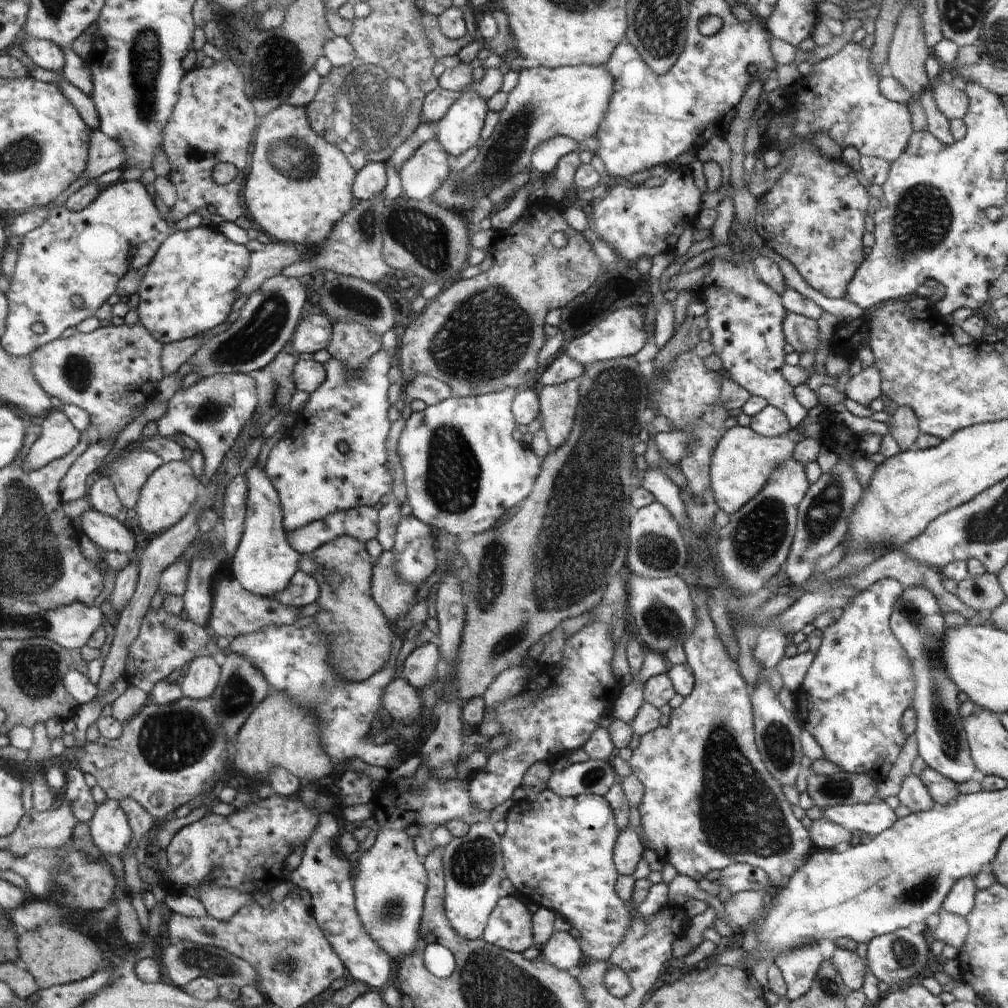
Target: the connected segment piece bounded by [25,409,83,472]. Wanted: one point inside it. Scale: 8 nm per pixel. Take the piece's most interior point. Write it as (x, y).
(60, 437)

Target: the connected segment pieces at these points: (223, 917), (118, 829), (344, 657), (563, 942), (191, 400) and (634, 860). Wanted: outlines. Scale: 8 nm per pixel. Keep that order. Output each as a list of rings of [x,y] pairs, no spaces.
[[[210,882],[202,886],[200,901],[212,918],[217,918],[220,922],[230,922],[234,916],[242,910],[242,906],[255,902],[253,893],[242,892],[236,888],[218,888]]]
[[[108,798],[99,808],[93,821],[92,836],[102,852],[122,854],[132,841],[133,824],[121,801]]]
[[[342,535],[334,538],[334,542],[326,542],[314,554],[320,569],[312,576],[320,583],[321,597],[317,601],[320,611],[313,624],[333,639],[334,670],[346,682],[362,682],[379,675],[393,664],[398,644],[385,611],[370,596],[372,560],[365,542]]]
[[[555,930],[540,949],[540,956],[558,970],[574,971],[584,961],[579,940],[568,931]]]
[[[244,373],[201,378],[187,390],[177,391],[168,403],[167,413],[159,419],[161,434],[173,438],[176,434],[187,434],[200,444],[207,460],[206,474],[201,482],[208,486],[234,448],[246,422],[256,413],[259,405],[256,380],[253,374]]]
[[[632,824],[620,832],[616,848],[613,850],[613,861],[616,863],[620,875],[630,876],[634,874],[645,851],[642,845]]]

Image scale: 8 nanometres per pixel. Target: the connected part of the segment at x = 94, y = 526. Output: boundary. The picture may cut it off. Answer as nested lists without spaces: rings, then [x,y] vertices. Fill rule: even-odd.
[[[94,509],[86,511],[83,519],[83,532],[103,554],[114,551],[132,554],[136,550],[136,535],[120,520]]]

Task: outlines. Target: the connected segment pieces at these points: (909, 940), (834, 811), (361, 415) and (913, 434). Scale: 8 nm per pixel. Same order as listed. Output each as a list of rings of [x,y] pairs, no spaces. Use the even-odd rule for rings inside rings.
[[[902,928],[902,930],[894,930],[893,933],[874,937],[872,941],[867,942],[867,946],[866,958],[870,970],[879,981],[883,980],[893,989],[913,976],[924,975],[932,960],[930,946],[927,944],[924,933],[910,928]]]
[[[879,800],[855,805],[836,805],[821,809],[824,819],[832,824],[846,828],[848,832],[859,831],[876,836],[890,828],[896,818],[896,812]]]
[[[381,350],[373,356],[370,362],[362,370],[356,372],[356,376],[350,372],[345,362],[330,357],[323,364],[325,366],[326,380],[318,390],[310,393],[310,400],[298,413],[298,419],[292,427],[292,432],[278,440],[266,460],[264,470],[270,482],[276,488],[280,498],[283,514],[283,527],[286,534],[292,534],[294,530],[300,530],[302,526],[310,522],[322,520],[329,514],[342,514],[348,510],[357,509],[358,506],[373,507],[384,494],[390,492],[392,478],[386,470],[386,438],[390,428],[388,420],[388,404],[390,382],[388,382],[388,370],[392,364],[392,356],[396,358],[398,350]],[[339,442],[349,444],[348,452],[342,453],[338,449]]]
[[[900,405],[889,418],[891,435],[902,451],[914,448],[920,436],[920,419],[910,406]]]

